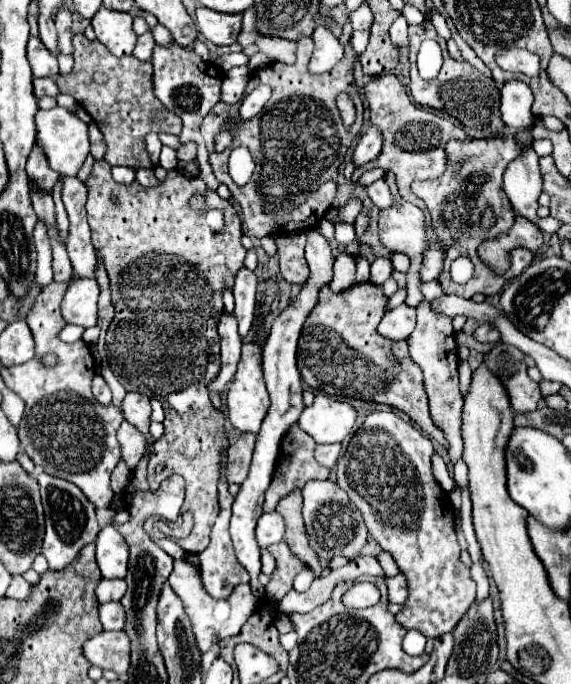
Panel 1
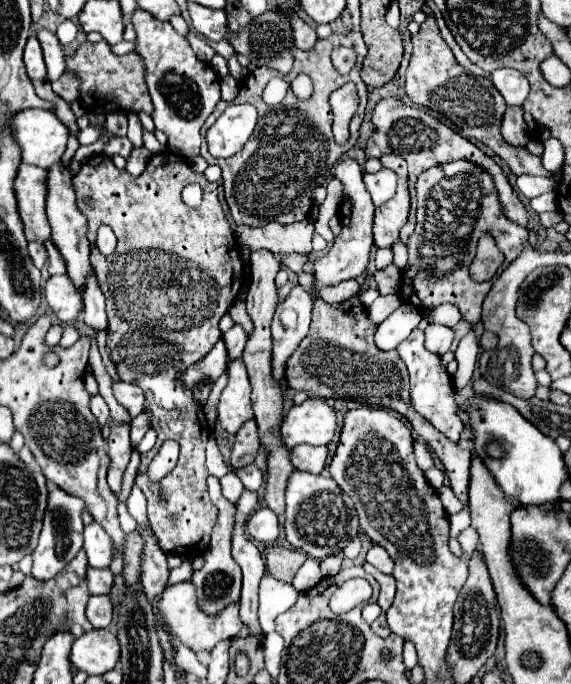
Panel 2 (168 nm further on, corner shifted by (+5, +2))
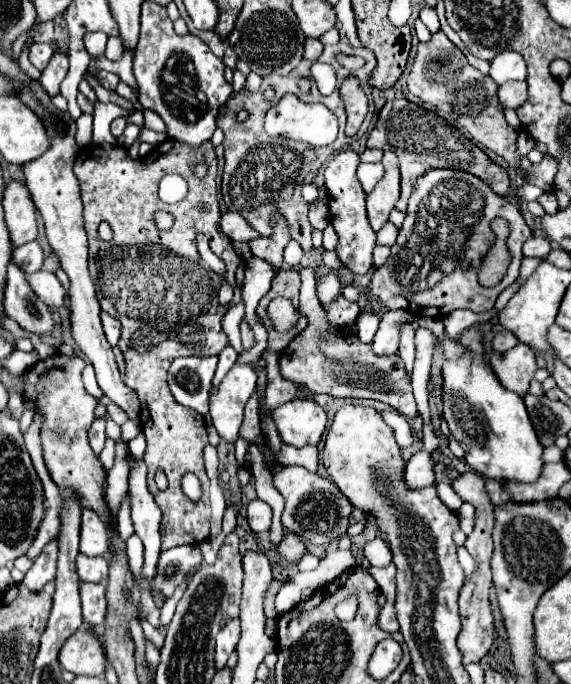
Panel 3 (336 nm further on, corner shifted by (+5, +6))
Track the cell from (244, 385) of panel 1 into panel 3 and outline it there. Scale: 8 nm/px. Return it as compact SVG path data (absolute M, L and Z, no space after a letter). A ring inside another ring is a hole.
M234 366L222 380L220 392L210 396L210 416L220 438L226 442L238 440L238 430L244 416L244 404L256 390L256 372L252 366Z

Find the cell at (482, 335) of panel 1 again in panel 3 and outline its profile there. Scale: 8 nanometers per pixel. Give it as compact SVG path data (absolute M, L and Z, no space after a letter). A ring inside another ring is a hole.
M500 330L494 338L492 338L492 348L496 350L496 352L506 352L506 350L510 350L512 346L516 346L518 344L518 338L512 334L512 332L508 332L508 330Z

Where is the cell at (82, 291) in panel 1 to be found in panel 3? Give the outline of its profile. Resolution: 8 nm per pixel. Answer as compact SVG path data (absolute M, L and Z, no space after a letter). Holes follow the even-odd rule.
M34 272L28 274L28 282L36 296L50 308L62 308L66 306L66 288L52 272Z

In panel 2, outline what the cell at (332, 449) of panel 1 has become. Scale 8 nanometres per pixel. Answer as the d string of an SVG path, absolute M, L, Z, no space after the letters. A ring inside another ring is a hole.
M296 446L294 450L290 450L290 462L296 470L302 472L310 472L310 474L320 474L326 466L326 456L328 456L328 448L326 446Z

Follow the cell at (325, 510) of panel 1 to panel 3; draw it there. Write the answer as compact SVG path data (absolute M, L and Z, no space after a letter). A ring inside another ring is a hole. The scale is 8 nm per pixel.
M282 466L274 476L274 486L286 500L282 524L288 532L300 536L306 544L312 544L316 548L326 548L334 540L346 536L354 506L332 480L312 474L302 466Z

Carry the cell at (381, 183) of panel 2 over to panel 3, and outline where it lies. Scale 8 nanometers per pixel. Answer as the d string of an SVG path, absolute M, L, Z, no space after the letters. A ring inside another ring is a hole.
M380 162L378 164L360 164L358 178L360 178L364 192L372 192L372 188L384 178L384 166Z

